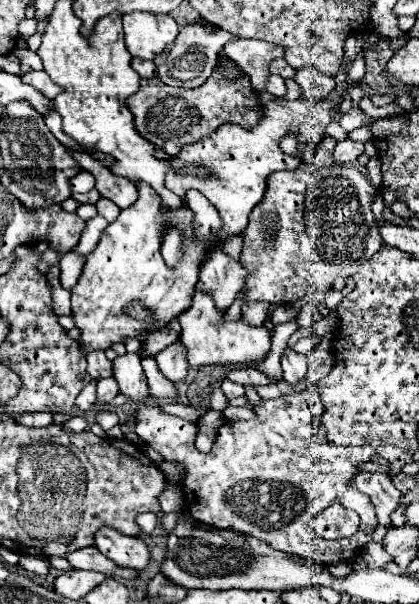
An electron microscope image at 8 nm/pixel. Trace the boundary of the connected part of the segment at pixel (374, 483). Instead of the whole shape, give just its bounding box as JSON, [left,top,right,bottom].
[352,472,402,528]

